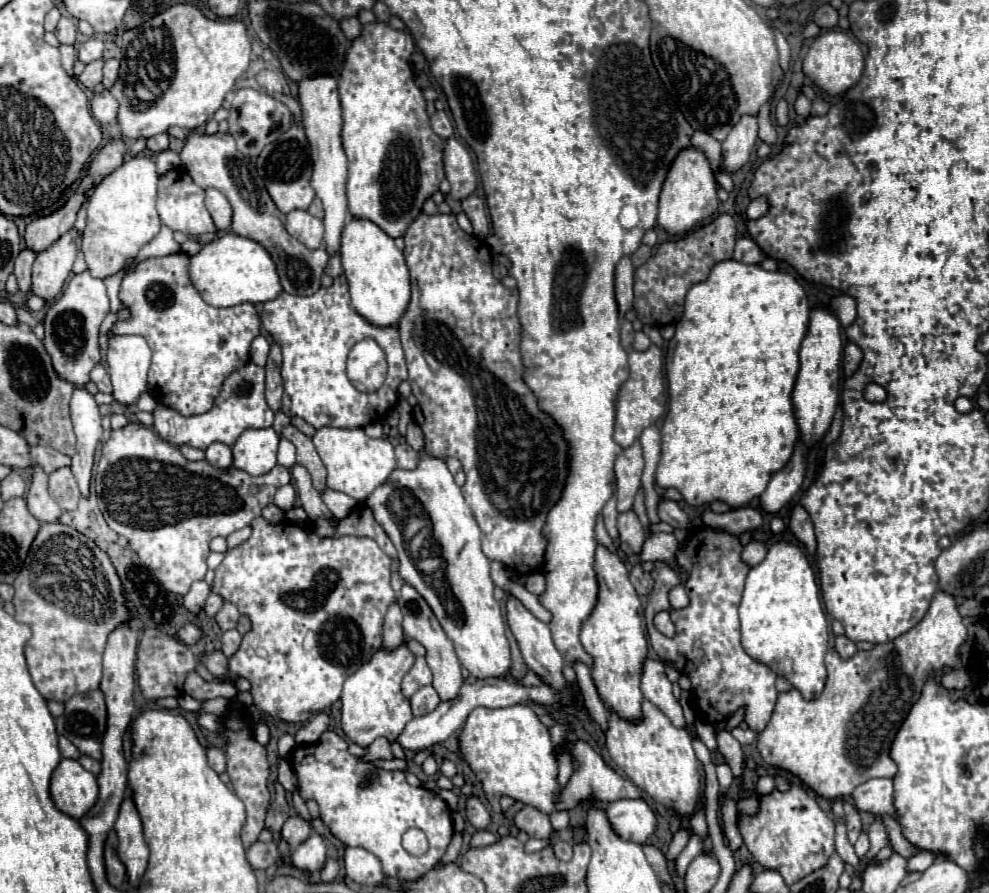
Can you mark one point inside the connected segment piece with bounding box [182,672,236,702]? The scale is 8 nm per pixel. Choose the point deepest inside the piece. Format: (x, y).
(197, 687)

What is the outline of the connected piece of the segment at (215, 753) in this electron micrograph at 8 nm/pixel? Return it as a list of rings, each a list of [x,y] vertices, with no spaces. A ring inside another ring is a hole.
[[[208,748],[206,750],[206,756],[208,756],[208,766],[214,772],[222,774],[226,770],[226,758],[224,758],[224,752],[220,748]]]

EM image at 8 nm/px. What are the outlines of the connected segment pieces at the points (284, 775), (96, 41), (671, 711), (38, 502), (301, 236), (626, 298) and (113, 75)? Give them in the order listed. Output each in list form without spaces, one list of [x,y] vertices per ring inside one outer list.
[[[282,758],[278,768],[278,782],[284,786],[286,792],[294,792],[298,788],[298,778],[290,766],[290,760]]]
[[[88,38],[78,48],[78,60],[90,64],[94,60],[100,60],[102,52],[104,52],[104,42],[100,38]]]
[[[646,660],[642,670],[642,692],[656,708],[660,708],[676,728],[686,728],[682,706],[672,694],[672,682],[666,678],[664,664],[658,660]]]
[[[34,464],[32,466],[32,484],[26,496],[28,510],[38,522],[56,522],[62,514],[62,508],[48,494],[48,474]]]
[[[292,210],[286,216],[286,230],[292,238],[302,242],[306,248],[320,248],[322,236],[324,236],[324,224],[322,220],[314,218],[306,210]]]
[[[624,256],[616,266],[616,300],[620,316],[632,308],[632,284],[634,284],[634,266],[628,256]]]
[[[106,60],[104,62],[104,80],[102,80],[102,84],[106,86],[106,88],[110,88],[114,82],[116,82],[116,78],[118,78],[118,60]]]

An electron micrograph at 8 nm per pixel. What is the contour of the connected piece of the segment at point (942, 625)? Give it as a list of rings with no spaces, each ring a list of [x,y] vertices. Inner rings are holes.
[[[936,592],[926,616],[906,634],[898,636],[894,642],[876,644],[872,650],[858,650],[852,658],[844,660],[836,650],[826,654],[828,680],[820,698],[804,700],[798,690],[778,694],[778,702],[774,706],[772,718],[768,726],[758,732],[758,752],[762,760],[774,768],[782,768],[796,778],[800,778],[808,788],[812,788],[822,798],[834,802],[840,798],[848,798],[852,790],[872,778],[894,778],[898,768],[890,758],[890,748],[894,736],[898,734],[902,722],[906,720],[910,708],[920,698],[924,684],[932,676],[936,668],[950,664],[952,670],[962,666],[958,656],[958,646],[966,640],[966,626],[962,624],[962,616],[958,614],[956,600],[946,592]]]

